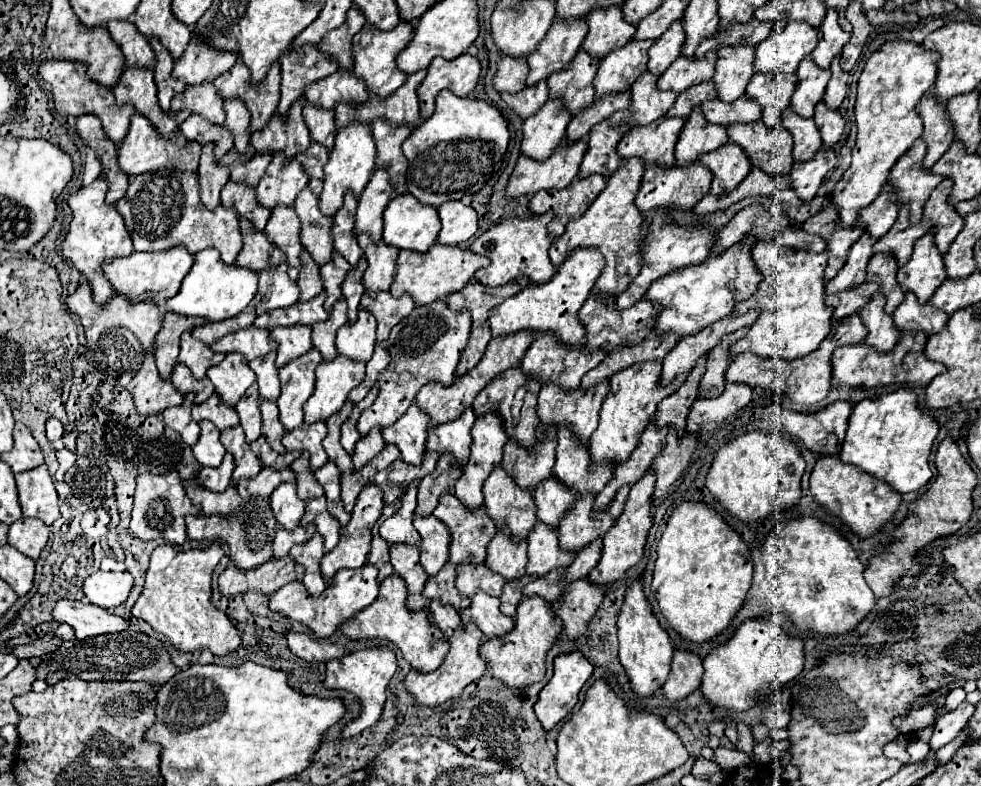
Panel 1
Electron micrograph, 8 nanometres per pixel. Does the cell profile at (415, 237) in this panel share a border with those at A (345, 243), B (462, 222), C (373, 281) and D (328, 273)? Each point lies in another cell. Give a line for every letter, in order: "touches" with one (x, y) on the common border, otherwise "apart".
A: apart
B: touches (440, 224)
C: touches (391, 244)
D: apart

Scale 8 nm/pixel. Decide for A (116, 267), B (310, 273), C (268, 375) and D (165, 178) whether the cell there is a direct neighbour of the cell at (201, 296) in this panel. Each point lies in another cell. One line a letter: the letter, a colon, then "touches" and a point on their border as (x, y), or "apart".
A: touches (183, 279)
B: apart
C: apart
D: touches (219, 254)

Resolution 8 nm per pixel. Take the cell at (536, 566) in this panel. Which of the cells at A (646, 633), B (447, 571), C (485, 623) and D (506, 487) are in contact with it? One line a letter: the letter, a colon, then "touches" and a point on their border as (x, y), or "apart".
A: apart
B: apart
C: apart
D: touches (530, 530)

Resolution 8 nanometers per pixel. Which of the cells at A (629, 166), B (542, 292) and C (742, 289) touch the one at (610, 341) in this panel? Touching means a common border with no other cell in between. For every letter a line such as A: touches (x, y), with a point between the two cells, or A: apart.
A: touches (605, 293)
B: touches (581, 319)
C: touches (660, 309)

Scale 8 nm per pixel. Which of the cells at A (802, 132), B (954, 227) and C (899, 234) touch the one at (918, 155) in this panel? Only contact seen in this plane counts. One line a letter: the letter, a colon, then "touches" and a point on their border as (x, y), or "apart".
A: apart
B: touches (928, 198)
C: touches (909, 214)

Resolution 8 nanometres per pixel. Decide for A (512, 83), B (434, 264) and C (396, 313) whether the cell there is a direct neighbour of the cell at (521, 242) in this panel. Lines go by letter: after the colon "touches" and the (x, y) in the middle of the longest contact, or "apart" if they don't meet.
A: apart
B: touches (480, 254)
C: apart

